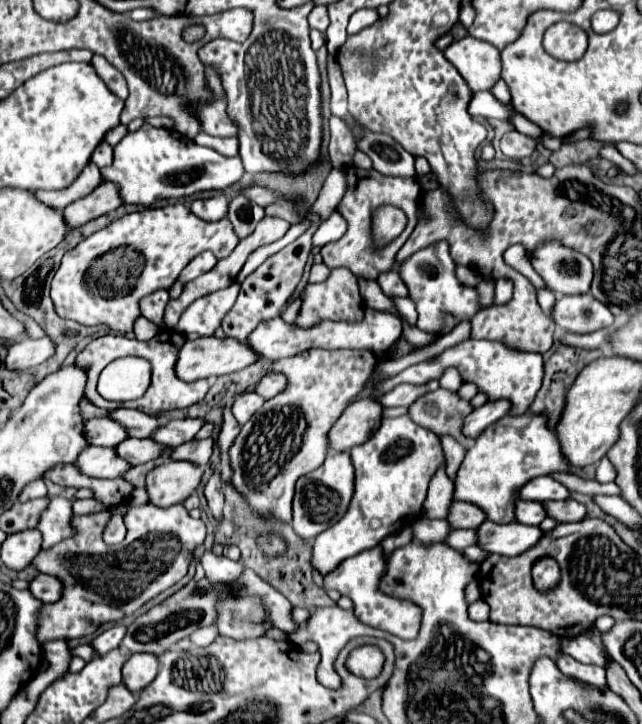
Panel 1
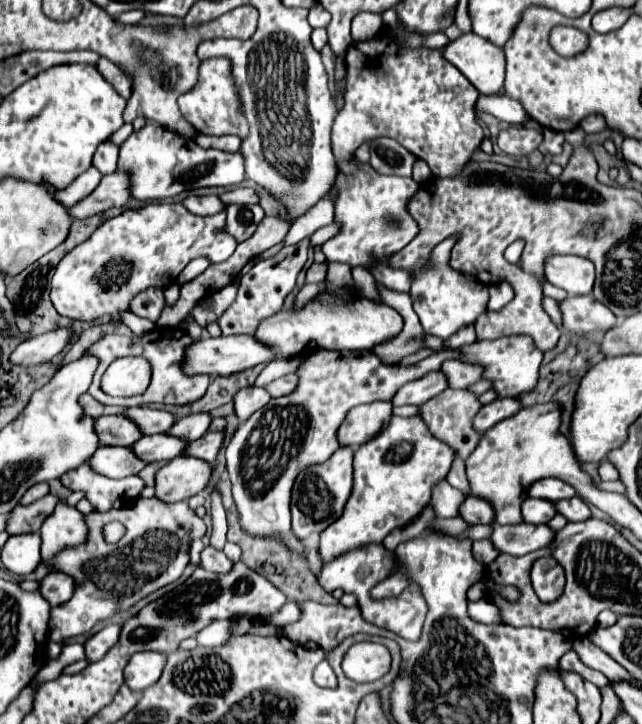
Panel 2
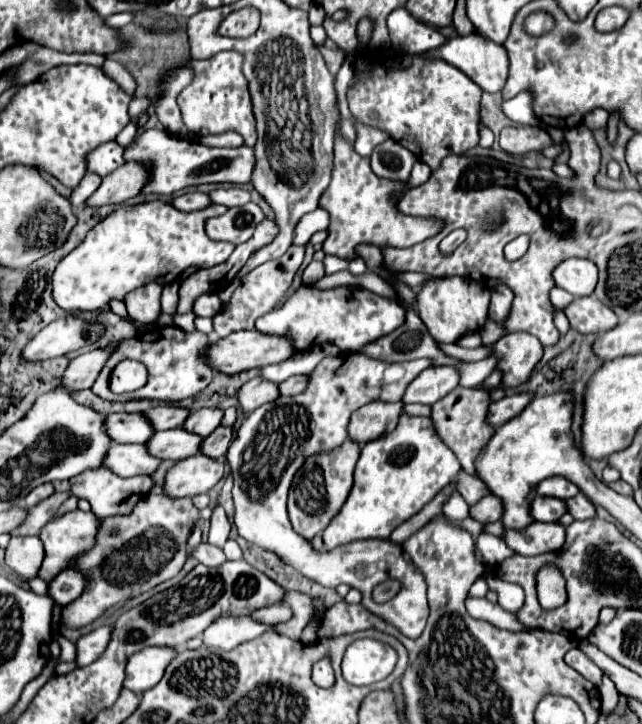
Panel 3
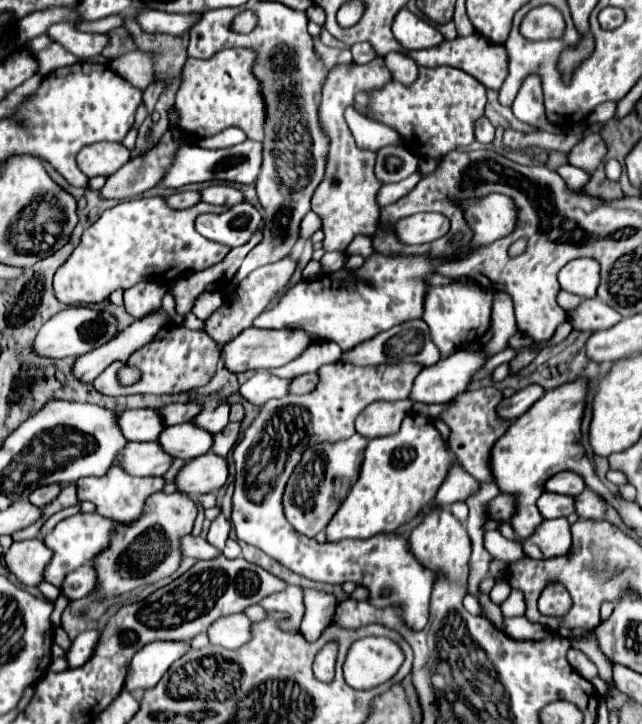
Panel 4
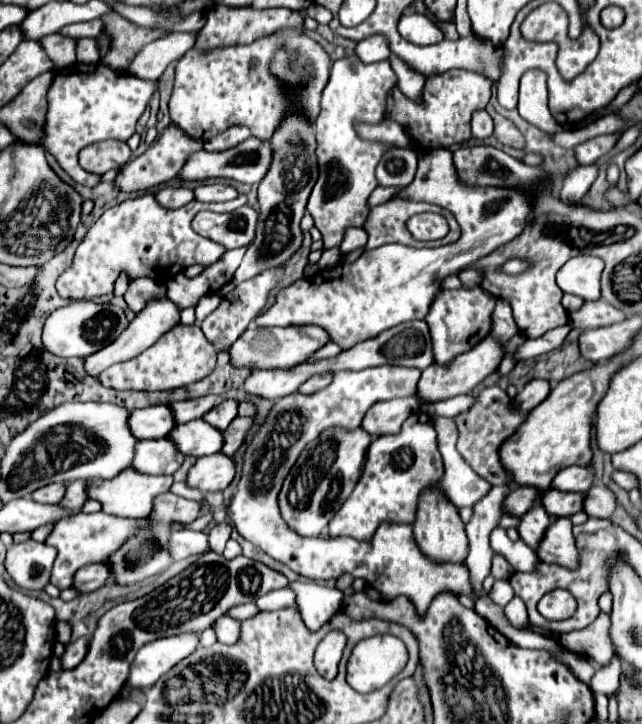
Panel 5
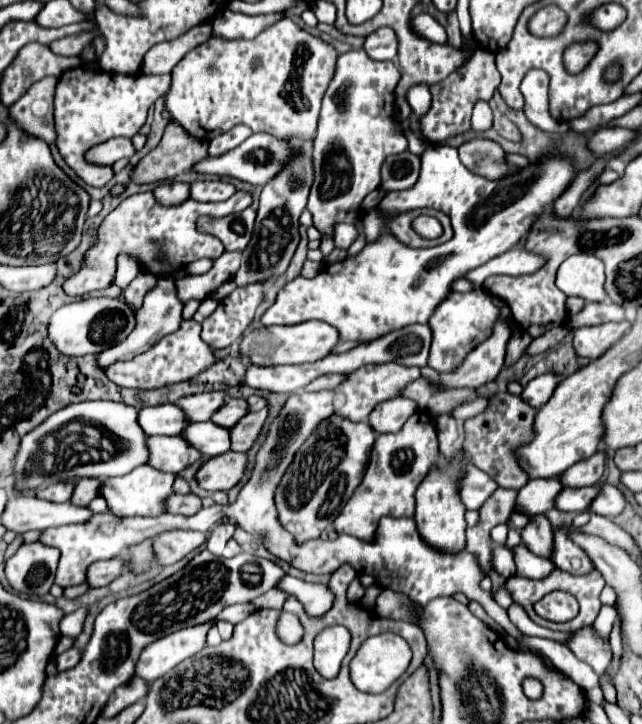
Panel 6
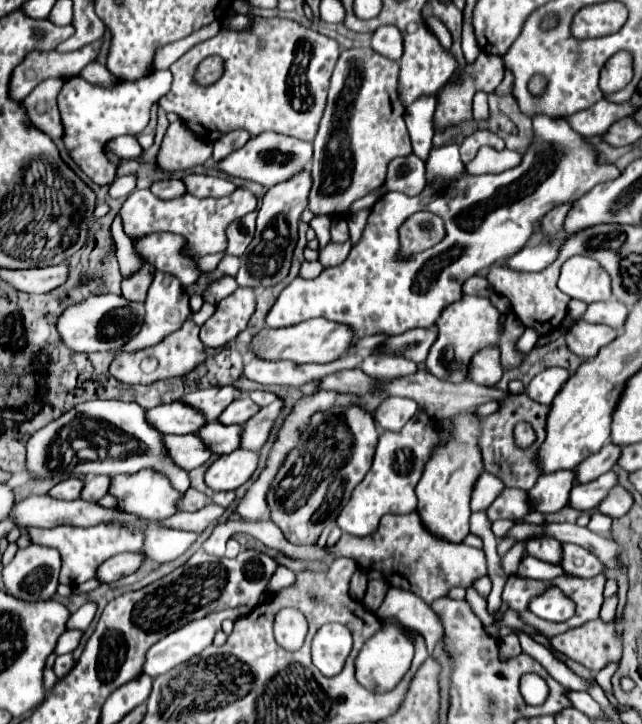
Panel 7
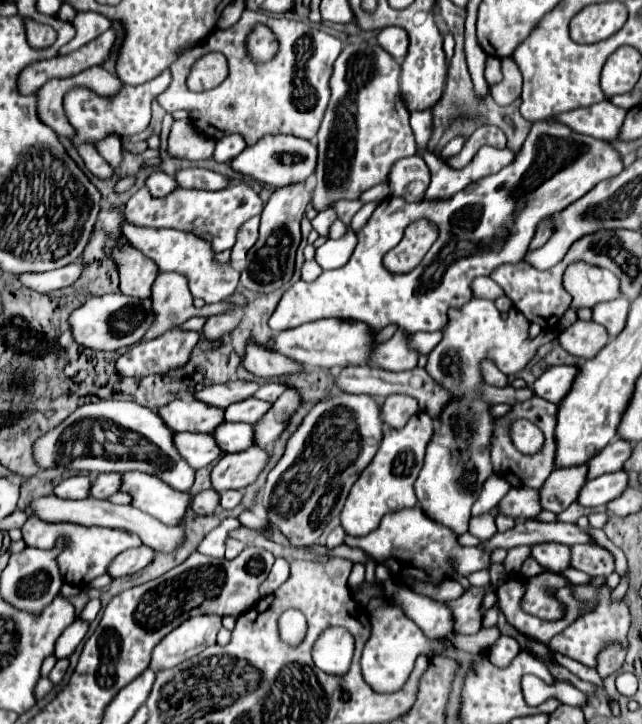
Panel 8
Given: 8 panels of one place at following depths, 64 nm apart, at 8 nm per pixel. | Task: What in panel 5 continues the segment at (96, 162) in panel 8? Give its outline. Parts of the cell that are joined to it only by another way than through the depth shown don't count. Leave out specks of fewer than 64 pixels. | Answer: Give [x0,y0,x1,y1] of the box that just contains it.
[42,64,160,186]

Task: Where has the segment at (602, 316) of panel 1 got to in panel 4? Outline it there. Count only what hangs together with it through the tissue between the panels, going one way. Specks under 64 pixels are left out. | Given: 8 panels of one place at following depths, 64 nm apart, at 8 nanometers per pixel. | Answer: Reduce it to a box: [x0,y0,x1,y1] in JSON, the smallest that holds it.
[568,298,622,332]

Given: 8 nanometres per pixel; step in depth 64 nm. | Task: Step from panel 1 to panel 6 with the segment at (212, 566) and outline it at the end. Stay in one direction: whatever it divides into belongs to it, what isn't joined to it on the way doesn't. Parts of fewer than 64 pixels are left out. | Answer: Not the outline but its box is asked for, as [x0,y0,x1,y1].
[152,530,204,566]

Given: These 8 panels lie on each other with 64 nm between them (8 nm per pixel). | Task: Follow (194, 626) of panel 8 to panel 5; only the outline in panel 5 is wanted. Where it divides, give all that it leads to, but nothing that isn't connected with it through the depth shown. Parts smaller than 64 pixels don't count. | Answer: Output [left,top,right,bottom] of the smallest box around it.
[128,602,260,688]

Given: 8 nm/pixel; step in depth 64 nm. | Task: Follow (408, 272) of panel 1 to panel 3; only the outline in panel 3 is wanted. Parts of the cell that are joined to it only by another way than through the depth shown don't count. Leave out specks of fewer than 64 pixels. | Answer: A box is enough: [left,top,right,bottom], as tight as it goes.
[418,228,490,344]

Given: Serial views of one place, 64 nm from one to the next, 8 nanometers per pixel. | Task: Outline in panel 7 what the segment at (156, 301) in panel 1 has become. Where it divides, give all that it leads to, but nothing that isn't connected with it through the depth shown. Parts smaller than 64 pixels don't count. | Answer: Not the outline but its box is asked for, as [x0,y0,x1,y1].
[122,262,156,302]

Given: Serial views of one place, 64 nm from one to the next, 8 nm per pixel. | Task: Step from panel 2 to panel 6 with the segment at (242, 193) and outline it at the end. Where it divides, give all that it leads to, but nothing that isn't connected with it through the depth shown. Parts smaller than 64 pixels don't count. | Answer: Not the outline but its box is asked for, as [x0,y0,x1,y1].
[190,180,236,202]

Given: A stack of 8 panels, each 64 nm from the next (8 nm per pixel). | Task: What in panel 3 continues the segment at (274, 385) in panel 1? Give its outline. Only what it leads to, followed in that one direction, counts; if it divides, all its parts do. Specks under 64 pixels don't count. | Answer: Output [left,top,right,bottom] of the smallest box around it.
[280,376,308,396]

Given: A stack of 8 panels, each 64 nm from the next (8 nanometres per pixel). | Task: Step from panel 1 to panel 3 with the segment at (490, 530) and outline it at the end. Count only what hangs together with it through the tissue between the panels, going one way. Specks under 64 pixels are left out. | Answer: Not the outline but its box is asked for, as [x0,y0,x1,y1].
[506,522,566,556]

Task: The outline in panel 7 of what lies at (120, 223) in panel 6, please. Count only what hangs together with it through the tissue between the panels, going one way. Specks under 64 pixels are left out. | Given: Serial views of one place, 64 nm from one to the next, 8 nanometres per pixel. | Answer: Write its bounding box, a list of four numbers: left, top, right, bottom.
[120,188,258,256]

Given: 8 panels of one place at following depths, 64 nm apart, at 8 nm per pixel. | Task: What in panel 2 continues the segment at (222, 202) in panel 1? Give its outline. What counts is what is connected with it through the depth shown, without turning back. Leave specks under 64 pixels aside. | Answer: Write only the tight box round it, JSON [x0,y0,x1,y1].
[180,196,224,214]

